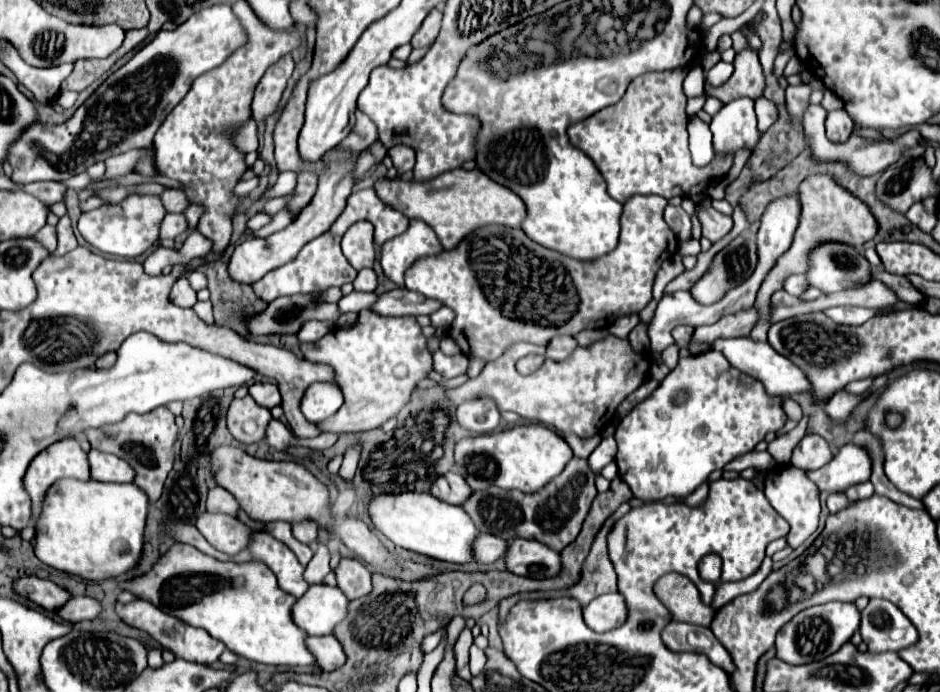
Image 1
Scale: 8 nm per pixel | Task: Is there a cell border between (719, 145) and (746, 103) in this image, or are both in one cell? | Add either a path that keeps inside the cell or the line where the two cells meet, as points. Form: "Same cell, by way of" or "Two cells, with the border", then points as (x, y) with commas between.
Same cell, by way of (735, 111)

